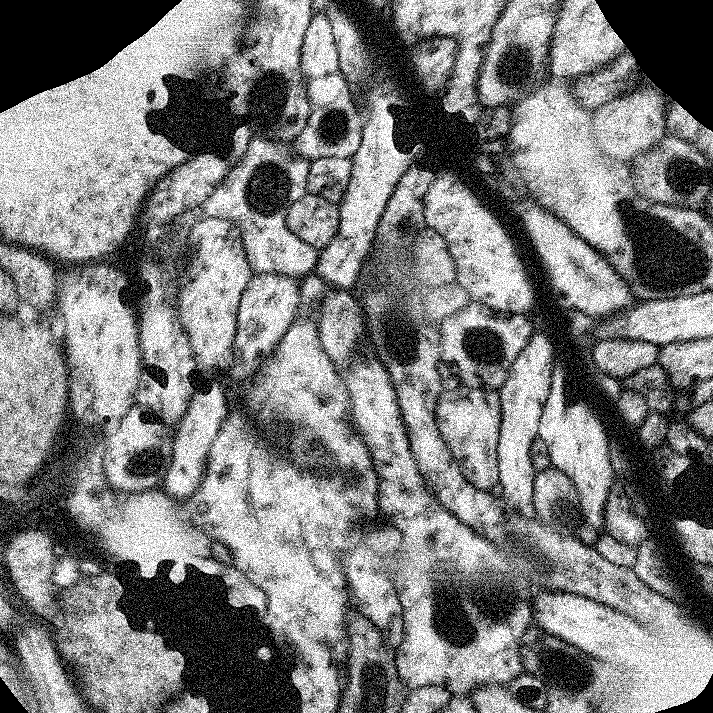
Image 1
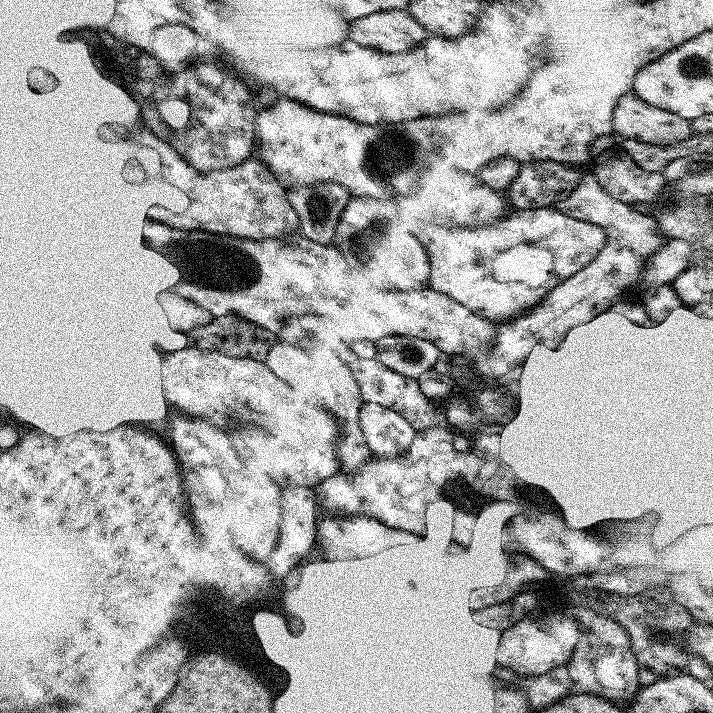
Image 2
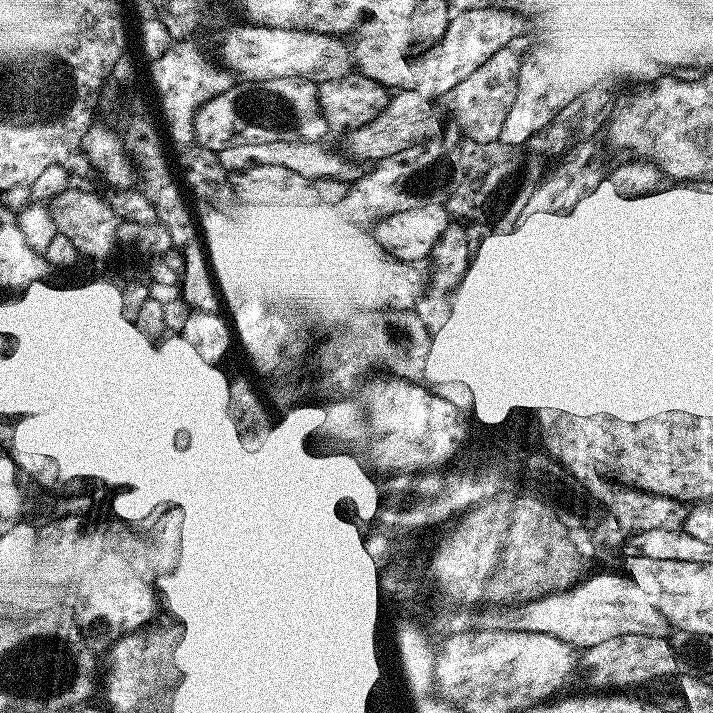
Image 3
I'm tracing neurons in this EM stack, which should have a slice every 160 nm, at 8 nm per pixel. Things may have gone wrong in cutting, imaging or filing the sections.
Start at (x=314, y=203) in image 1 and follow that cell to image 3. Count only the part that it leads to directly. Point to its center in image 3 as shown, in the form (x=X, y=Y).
(x=408, y=237)

